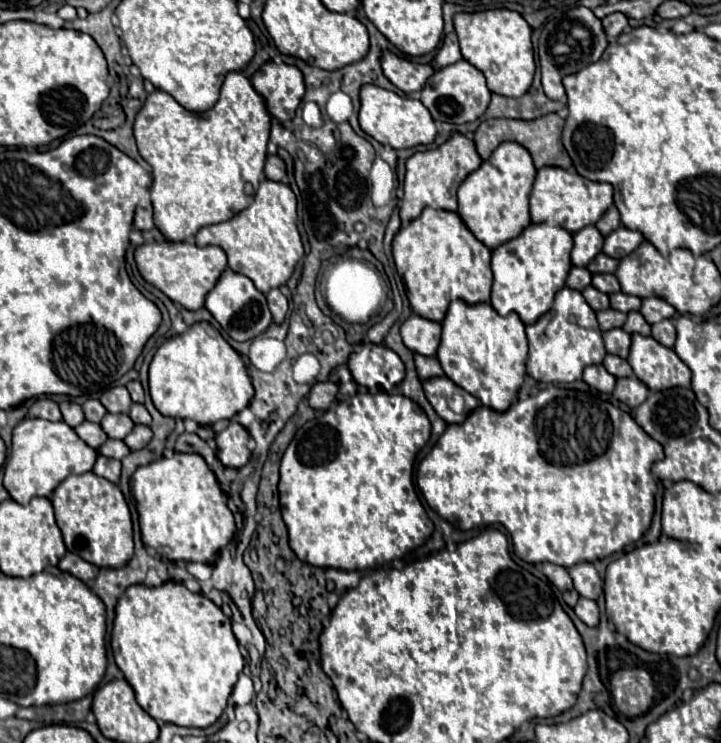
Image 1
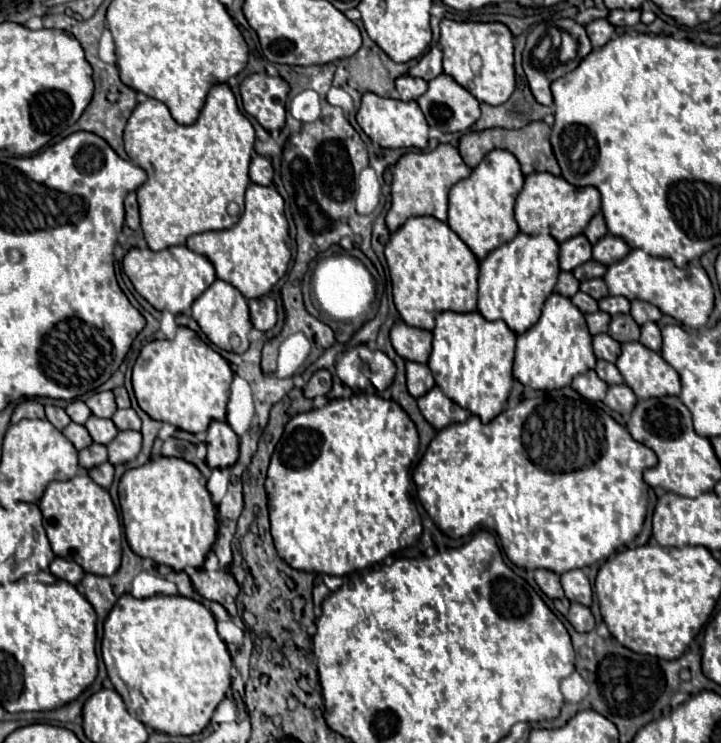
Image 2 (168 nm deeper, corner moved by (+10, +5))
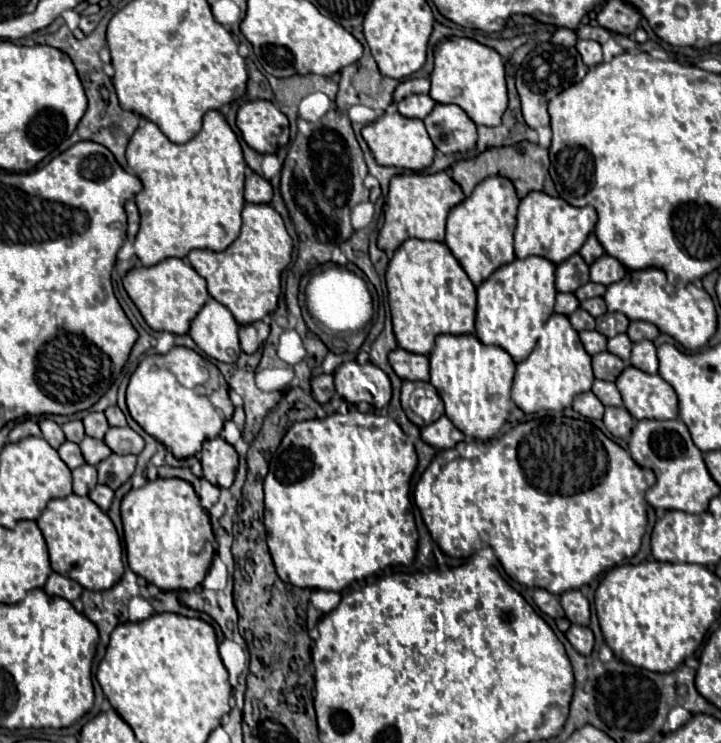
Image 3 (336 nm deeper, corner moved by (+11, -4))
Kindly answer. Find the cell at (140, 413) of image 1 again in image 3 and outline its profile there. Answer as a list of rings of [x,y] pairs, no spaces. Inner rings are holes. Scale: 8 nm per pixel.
[[[110,428],[104,436],[104,442],[114,454],[134,454],[138,456],[144,448],[144,440],[130,428]]]

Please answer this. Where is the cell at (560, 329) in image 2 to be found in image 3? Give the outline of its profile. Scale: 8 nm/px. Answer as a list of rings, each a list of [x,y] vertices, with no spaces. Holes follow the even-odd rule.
[[[552,314],[544,326],[544,336],[538,340],[532,354],[516,366],[512,384],[512,400],[524,414],[540,410],[564,410],[572,404],[576,394],[590,392],[594,382],[590,356],[580,344],[578,332],[570,326],[566,316]]]

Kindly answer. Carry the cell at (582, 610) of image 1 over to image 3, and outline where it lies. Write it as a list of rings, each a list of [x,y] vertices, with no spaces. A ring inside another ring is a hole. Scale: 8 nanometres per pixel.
[[[572,624],[570,630],[566,632],[566,638],[570,640],[570,644],[572,644],[582,656],[590,656],[592,648],[594,648],[594,634],[592,634],[590,628]]]

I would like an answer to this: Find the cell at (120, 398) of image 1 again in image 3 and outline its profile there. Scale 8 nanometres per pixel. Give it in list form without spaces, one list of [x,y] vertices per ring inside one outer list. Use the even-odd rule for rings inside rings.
[[[90,412],[84,420],[84,430],[86,430],[86,436],[92,436],[92,438],[98,438],[102,440],[104,434],[108,432],[108,422],[106,422],[106,416],[102,412]]]

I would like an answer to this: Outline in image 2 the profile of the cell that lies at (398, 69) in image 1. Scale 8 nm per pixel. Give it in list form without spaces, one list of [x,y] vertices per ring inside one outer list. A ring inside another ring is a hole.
[[[405,73],[405,75],[395,79],[395,89],[399,91],[401,101],[411,101],[427,91],[427,81],[421,77],[411,77],[409,73]]]

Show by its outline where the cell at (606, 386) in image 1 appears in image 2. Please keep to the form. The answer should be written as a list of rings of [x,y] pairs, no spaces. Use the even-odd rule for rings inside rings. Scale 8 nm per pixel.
[[[585,371],[585,375],[577,375],[577,379],[573,379],[571,387],[589,401],[603,401],[605,391],[607,391],[607,383],[603,379],[599,379],[599,375],[595,371]]]

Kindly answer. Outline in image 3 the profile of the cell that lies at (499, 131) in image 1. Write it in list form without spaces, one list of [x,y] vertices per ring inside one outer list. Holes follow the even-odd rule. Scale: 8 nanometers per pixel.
[[[522,142],[522,144],[510,146],[510,148],[490,148],[484,154],[472,158],[472,160],[460,160],[450,170],[450,176],[452,176],[452,180],[456,180],[456,184],[460,184],[462,192],[466,196],[470,196],[472,190],[476,188],[476,184],[480,184],[488,176],[508,178],[514,184],[518,198],[524,198],[528,192],[534,192],[534,190],[556,196],[554,184],[552,184],[552,180],[548,176],[548,166],[550,166],[548,164],[548,150],[544,150],[544,148],[536,146],[536,144],[530,144],[530,142]]]

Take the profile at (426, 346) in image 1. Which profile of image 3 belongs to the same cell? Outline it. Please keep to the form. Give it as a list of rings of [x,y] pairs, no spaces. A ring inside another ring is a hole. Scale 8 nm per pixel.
[[[398,348],[398,350],[390,352],[388,360],[390,360],[390,366],[400,380],[422,380],[422,382],[430,380],[426,356],[410,354],[410,352]]]

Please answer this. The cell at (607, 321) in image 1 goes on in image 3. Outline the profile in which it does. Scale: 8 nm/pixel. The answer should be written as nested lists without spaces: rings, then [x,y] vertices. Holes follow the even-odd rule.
[[[596,330],[580,332],[580,340],[582,340],[582,344],[584,344],[584,348],[586,348],[586,352],[590,356],[594,356],[596,352],[604,352],[606,350],[606,336],[602,336]]]

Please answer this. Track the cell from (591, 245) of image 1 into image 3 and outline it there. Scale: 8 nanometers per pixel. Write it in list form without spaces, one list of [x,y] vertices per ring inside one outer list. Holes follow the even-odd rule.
[[[580,254],[570,256],[566,262],[556,266],[556,290],[558,292],[576,292],[576,288],[588,282],[588,266]]]

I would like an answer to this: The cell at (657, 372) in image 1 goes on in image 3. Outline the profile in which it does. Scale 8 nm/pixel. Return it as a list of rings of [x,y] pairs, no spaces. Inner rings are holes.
[[[628,366],[616,380],[624,408],[636,420],[674,420],[678,418],[678,398],[674,388],[660,374],[646,374]]]

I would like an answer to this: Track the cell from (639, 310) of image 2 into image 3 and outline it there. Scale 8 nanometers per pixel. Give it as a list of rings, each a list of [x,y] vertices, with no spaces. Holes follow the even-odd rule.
[[[630,322],[626,334],[628,334],[628,338],[630,338],[632,342],[640,342],[640,340],[654,340],[660,332],[658,332],[658,328],[656,328],[654,324],[650,324],[650,322]]]

